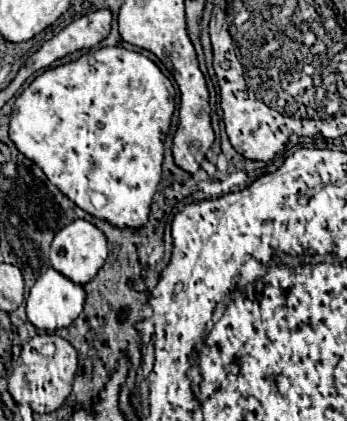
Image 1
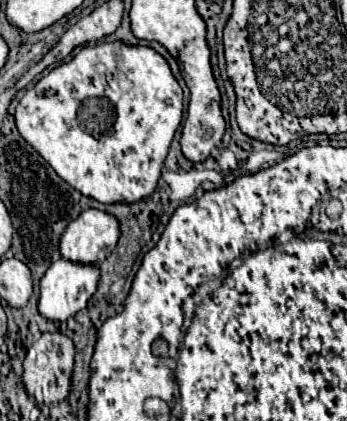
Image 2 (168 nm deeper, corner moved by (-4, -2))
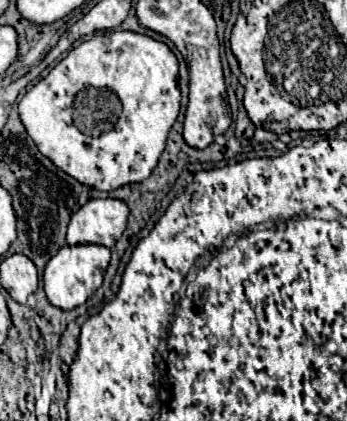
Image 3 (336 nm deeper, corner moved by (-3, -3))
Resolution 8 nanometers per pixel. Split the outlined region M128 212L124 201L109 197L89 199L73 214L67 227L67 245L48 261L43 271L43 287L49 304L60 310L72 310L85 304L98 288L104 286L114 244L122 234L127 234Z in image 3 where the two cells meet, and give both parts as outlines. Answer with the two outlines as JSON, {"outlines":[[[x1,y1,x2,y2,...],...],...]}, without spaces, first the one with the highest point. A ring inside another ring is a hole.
{"outlines":[[[89,199,68,223,67,245,97,244,114,250,116,240,127,234,128,212,122,200]],[[97,244,65,245,52,257,43,271,43,287,47,300,60,310,82,306,98,288,104,286,106,268,113,257,113,250]]]}

